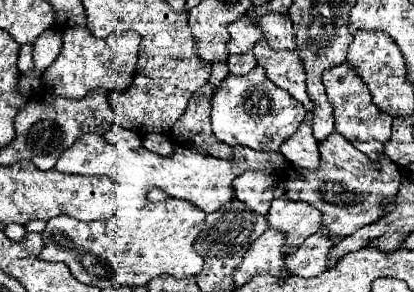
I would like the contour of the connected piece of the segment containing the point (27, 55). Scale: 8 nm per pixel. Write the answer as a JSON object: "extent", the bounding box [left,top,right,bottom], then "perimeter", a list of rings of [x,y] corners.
{"extent":[17,44,33,72],"perimeter":[[[29,44],[21,46],[17,68],[19,68],[19,72],[29,72],[33,68],[33,46],[29,46]]]}

